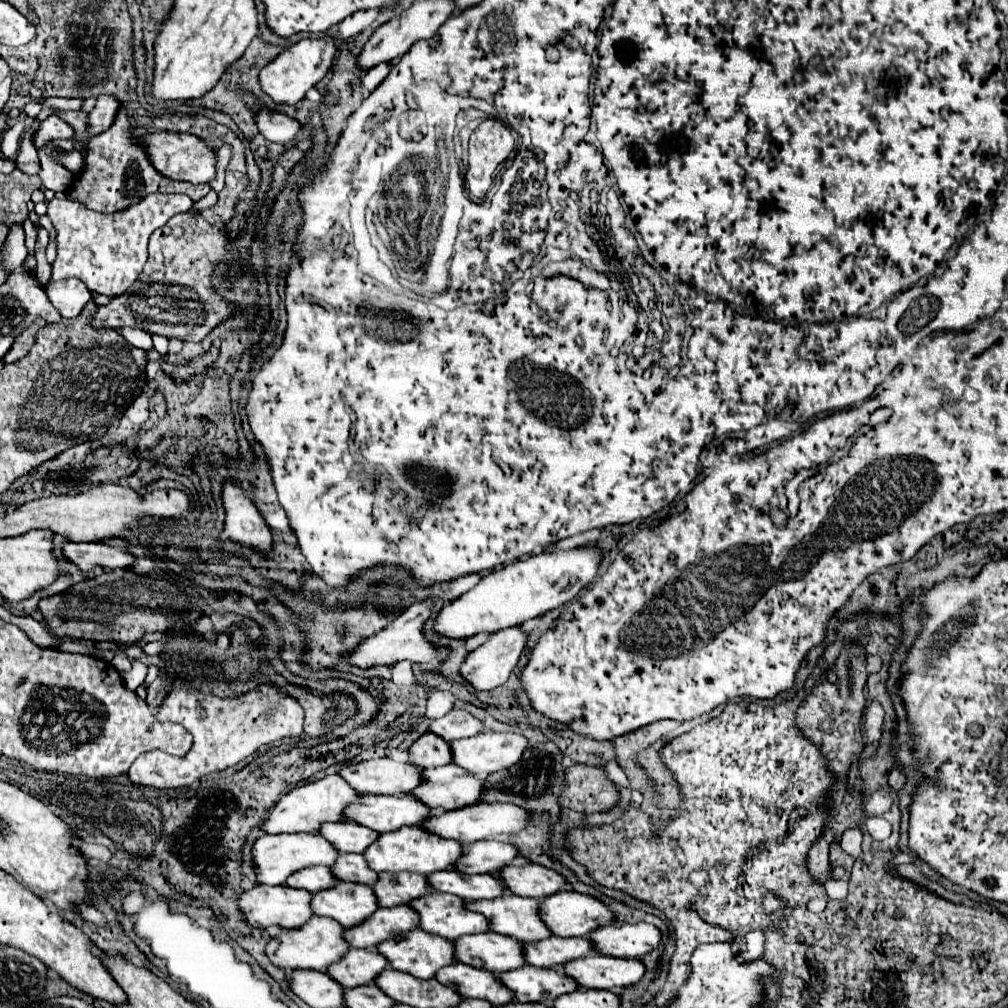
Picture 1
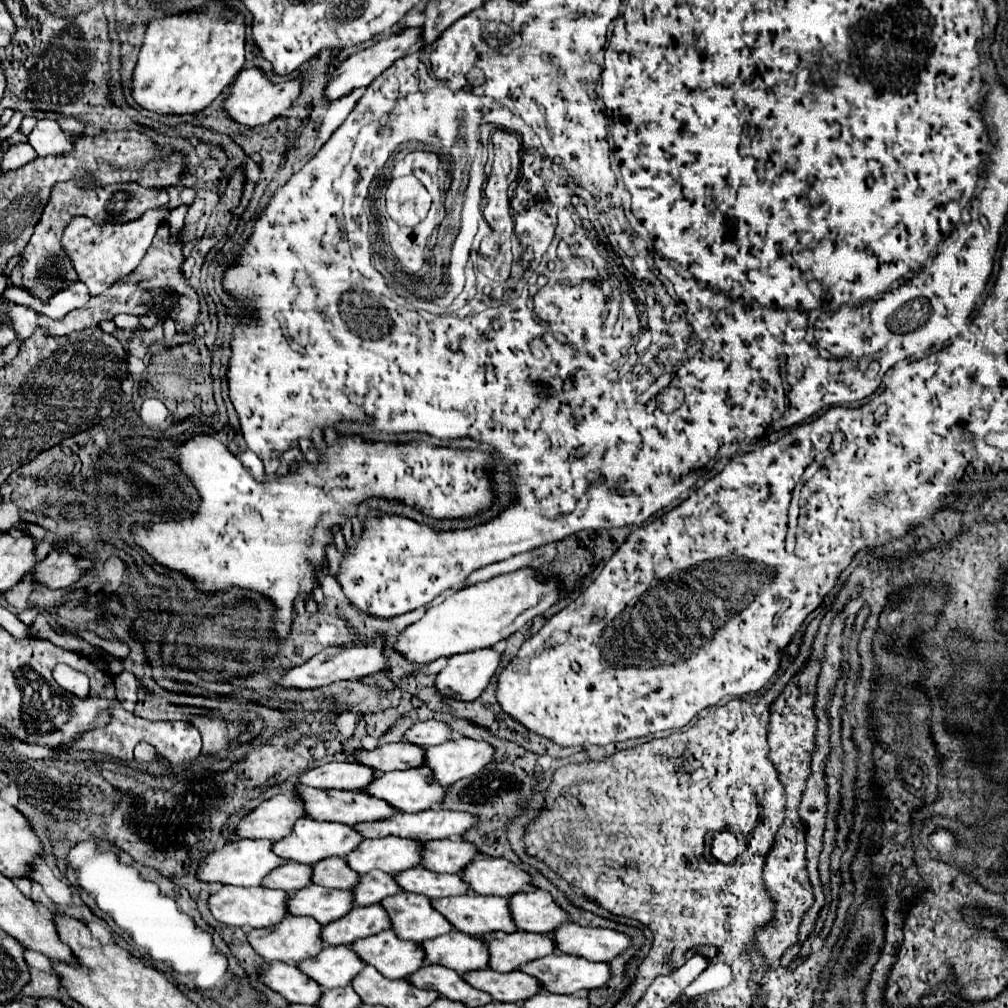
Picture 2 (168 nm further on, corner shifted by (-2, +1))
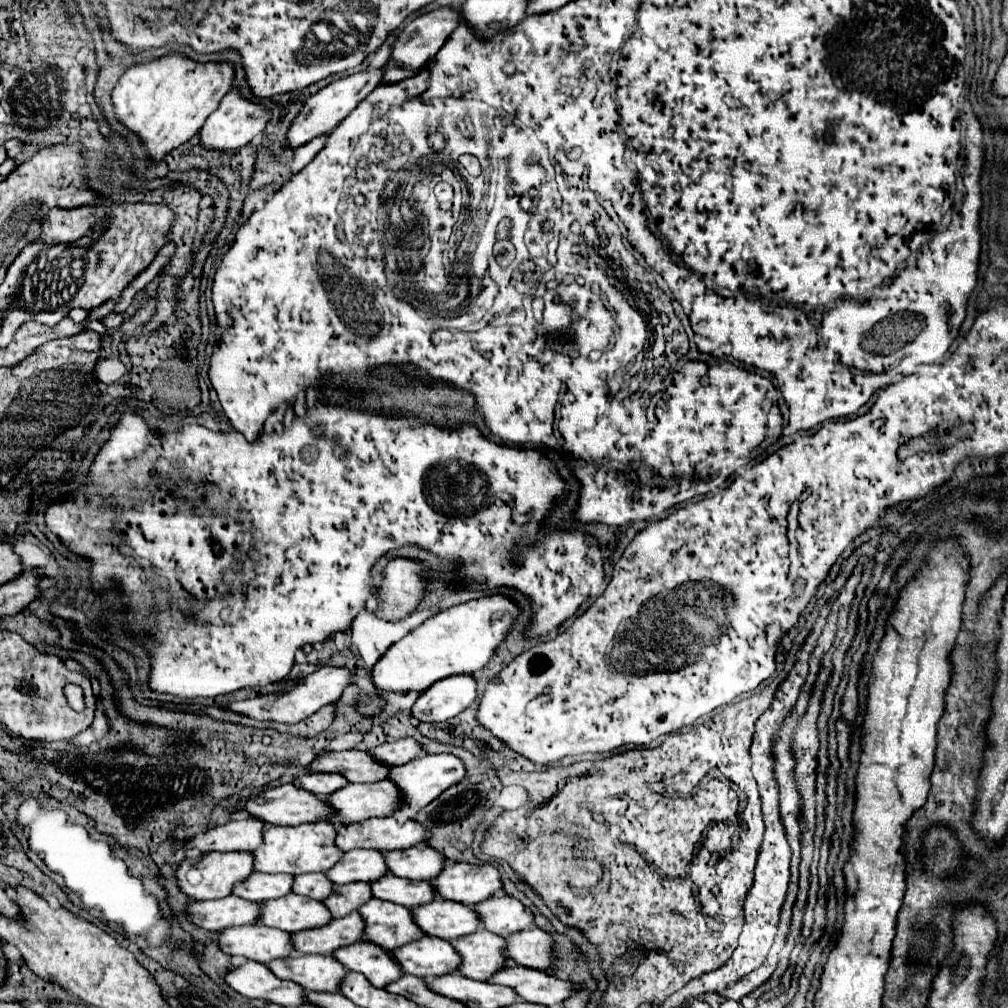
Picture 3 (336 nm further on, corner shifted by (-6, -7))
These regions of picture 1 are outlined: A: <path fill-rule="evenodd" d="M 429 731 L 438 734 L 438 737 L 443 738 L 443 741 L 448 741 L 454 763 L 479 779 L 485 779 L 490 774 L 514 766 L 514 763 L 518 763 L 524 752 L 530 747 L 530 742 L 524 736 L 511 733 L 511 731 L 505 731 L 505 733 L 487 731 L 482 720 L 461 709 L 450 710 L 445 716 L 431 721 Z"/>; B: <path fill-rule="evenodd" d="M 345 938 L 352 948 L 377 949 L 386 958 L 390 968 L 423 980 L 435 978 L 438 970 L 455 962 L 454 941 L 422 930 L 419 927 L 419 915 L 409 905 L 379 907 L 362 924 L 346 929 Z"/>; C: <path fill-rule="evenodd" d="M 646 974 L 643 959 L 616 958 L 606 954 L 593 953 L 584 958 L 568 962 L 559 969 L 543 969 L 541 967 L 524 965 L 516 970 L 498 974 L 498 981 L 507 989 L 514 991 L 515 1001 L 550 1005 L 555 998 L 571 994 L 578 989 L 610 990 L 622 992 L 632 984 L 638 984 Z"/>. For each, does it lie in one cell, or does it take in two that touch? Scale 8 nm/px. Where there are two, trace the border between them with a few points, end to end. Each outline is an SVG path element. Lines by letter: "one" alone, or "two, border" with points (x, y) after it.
A: two, border (485, 730), (468, 737), (454, 739), (449, 743)
B: two, border (419, 927), (401, 933), (396, 938), (387, 938), (377, 948)
C: two, border (561, 969), (571, 977), (581, 987)

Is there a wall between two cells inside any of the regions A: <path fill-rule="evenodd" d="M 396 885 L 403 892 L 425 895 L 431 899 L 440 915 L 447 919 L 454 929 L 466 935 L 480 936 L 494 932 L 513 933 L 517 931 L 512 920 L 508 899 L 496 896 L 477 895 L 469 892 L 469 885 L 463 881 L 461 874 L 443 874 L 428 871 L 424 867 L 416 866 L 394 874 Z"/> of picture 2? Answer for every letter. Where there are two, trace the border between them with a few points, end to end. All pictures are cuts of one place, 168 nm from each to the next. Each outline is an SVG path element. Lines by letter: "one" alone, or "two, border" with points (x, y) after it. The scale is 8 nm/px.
A: two, border (468, 892), (449, 896), (431, 899)

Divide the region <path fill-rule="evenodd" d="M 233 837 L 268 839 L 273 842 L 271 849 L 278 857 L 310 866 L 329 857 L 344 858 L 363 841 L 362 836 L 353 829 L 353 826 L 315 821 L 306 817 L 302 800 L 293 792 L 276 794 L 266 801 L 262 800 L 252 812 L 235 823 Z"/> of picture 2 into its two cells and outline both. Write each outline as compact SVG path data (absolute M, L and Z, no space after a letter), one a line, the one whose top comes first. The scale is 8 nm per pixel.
M295 793L276 794L237 821L233 837L279 841L290 834L300 817L305 817L304 807Z
M305 816L296 820L295 825L292 826L292 831L287 837L274 841L271 849L275 855L282 857L284 860L313 866L317 861L322 861L329 857L344 858L353 849L356 849L356 846L361 841L363 841L362 836L353 829L353 826L342 823L315 821Z

